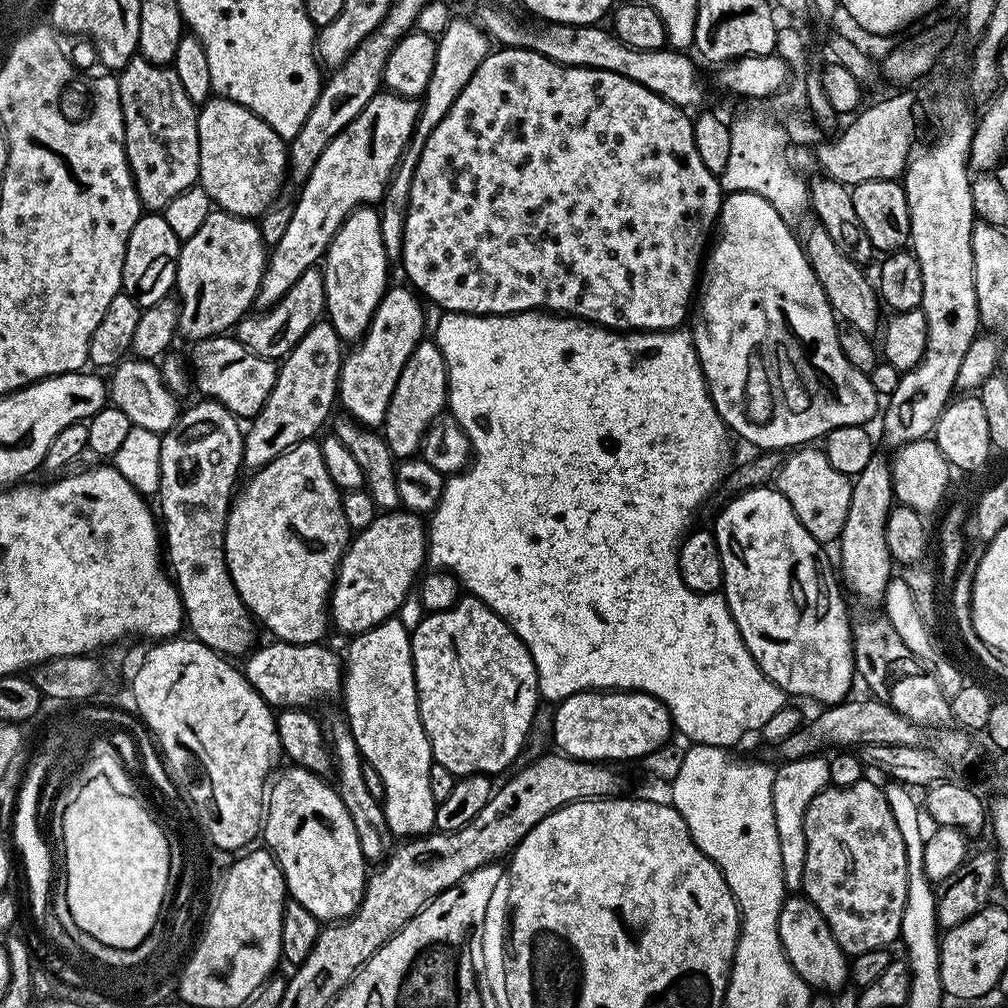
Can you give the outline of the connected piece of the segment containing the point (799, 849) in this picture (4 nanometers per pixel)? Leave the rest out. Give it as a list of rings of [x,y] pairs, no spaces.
[[[822,758],[794,760],[787,765],[788,780],[778,778],[772,787],[772,805],[774,806],[774,822],[778,830],[778,850],[782,852],[782,878],[784,887],[796,890],[804,883],[804,867],[806,866],[806,830],[804,815],[806,806],[830,781],[828,760]]]

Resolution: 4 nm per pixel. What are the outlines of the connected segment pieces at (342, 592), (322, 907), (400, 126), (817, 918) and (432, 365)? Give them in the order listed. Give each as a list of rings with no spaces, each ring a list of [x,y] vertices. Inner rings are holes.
[[[388,510],[355,533],[330,597],[335,627],[337,624],[344,632],[359,634],[399,613],[421,575],[420,567],[426,564],[429,533],[425,521],[423,524],[419,519],[423,520],[412,510]]]
[[[292,766],[289,769],[289,772],[275,777],[267,793],[262,840],[269,844],[265,845],[280,863],[284,881],[288,884],[289,897],[293,901],[310,910],[310,914],[314,914],[321,922],[344,922],[360,909],[366,887],[366,865],[362,858],[362,846],[358,846],[354,822],[350,822],[350,814],[333,785],[331,788],[325,779],[305,768]]]
[[[381,90],[374,98],[370,98],[370,102],[362,110],[362,114],[358,114],[358,118],[354,118],[354,122],[350,122],[350,126],[343,128],[330,142],[330,146],[326,146],[326,150],[322,150],[314,170],[299,189],[299,192],[301,191],[300,201],[295,201],[289,228],[282,235],[281,240],[274,244],[267,257],[264,277],[260,280],[260,288],[257,290],[255,298],[255,303],[261,304],[261,309],[267,310],[273,304],[277,304],[288,293],[290,286],[294,286],[294,282],[298,282],[298,278],[302,278],[302,274],[308,268],[317,267],[325,259],[328,245],[336,237],[336,232],[357,208],[376,206],[381,203],[386,185],[396,172],[404,151],[409,145],[409,140],[412,139],[416,130],[420,112],[421,101],[419,99],[397,95],[389,90]]]
[[[792,894],[785,899],[784,909],[780,911],[778,918],[778,934],[788,960],[797,974],[806,981],[809,989],[833,994],[832,992],[838,991],[844,983],[849,983],[849,957],[832,936],[822,914],[803,895]]]
[[[421,342],[410,354],[384,415],[382,435],[393,457],[415,457],[421,451],[428,428],[445,411],[447,403],[448,367],[444,365],[444,355],[436,343]]]

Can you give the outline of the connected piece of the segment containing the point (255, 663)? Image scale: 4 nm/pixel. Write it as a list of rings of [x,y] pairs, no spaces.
[[[271,642],[272,644],[268,644],[265,646],[265,648],[260,648],[257,650],[256,653],[253,654],[252,657],[248,660],[248,665],[243,665],[242,671],[245,676],[248,677],[249,684],[252,685],[253,688],[256,689],[256,693],[260,697],[262,697],[263,700],[268,703],[270,706],[277,706],[276,704],[284,704],[280,705],[283,706],[285,709],[288,710],[296,710],[299,709],[301,706],[312,706],[308,704],[320,704],[323,702],[323,700],[332,700],[335,698],[336,695],[341,695],[342,692],[342,685],[345,683],[346,680],[346,672],[345,669],[342,667],[342,656],[340,653],[340,656],[338,653],[335,652],[332,648],[324,648],[325,645],[323,643],[318,644],[302,644],[302,645],[294,645],[294,644],[285,644],[283,642]]]

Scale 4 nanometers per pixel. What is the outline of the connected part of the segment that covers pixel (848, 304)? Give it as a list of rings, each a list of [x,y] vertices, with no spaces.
[[[825,230],[817,231],[811,244],[813,250],[805,256],[811,262],[811,268],[819,280],[819,284],[824,288],[832,311],[841,321],[854,326],[856,330],[860,330],[867,337],[875,339],[879,330],[880,333],[882,330],[882,320],[880,324],[880,308],[882,309],[882,306],[875,285],[870,284],[859,266],[847,257],[849,255],[834,243],[830,234]]]

